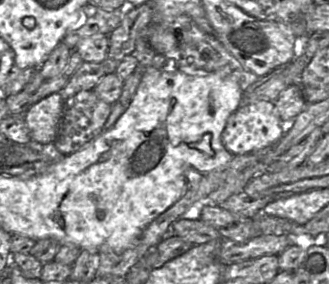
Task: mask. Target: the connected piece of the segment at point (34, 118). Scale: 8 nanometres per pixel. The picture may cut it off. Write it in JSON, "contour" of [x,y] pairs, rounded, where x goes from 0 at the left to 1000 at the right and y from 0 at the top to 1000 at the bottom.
{"contour":[[[161,327],[97,370],[73,401],[94,493],[122,507],[164,504],[179,468],[198,338]]]}

